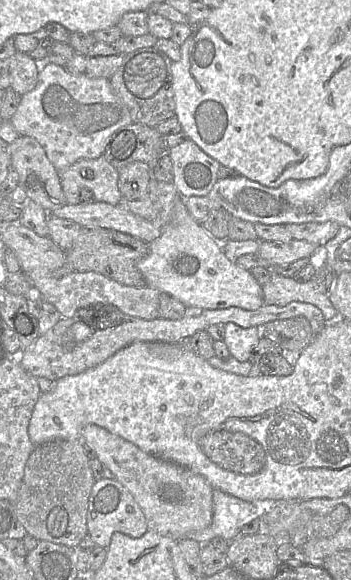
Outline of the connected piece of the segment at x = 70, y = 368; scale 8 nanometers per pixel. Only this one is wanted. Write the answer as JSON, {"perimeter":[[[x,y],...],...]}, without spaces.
{"perimeter":[[[293,301],[285,306],[263,305],[257,310],[246,310],[240,307],[229,307],[226,309],[204,309],[199,307],[186,308],[185,314],[176,320],[156,318],[145,320],[138,317],[125,315],[120,323],[108,321],[107,325],[97,324],[93,327],[92,335],[78,343],[72,350],[65,350],[62,347],[62,338],[66,331],[75,322],[81,320],[76,316],[60,319],[45,334],[40,335],[34,344],[22,350],[20,365],[25,371],[35,377],[46,378],[52,382],[68,376],[77,375],[88,369],[96,367],[103,363],[109,357],[113,356],[120,349],[136,341],[162,341],[167,343],[186,343],[188,338],[198,331],[206,330],[210,325],[233,322],[243,328],[253,326],[262,327],[268,322],[275,320],[289,319],[293,317],[305,317],[311,324],[314,334],[318,334],[327,324],[322,311],[313,304]]]}

